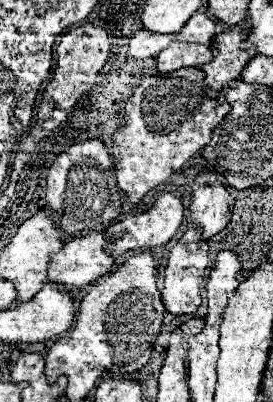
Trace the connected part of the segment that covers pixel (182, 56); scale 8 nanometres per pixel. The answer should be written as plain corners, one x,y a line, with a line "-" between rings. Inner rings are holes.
172,42
168,48
164,48
158,54
158,70
162,74
168,74
172,70
194,66
200,68
202,64
212,60
212,52
204,44
188,44
188,42

